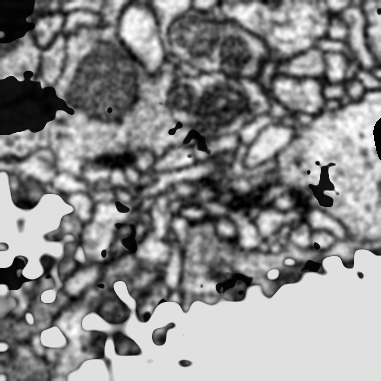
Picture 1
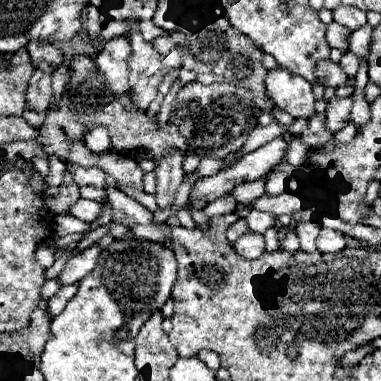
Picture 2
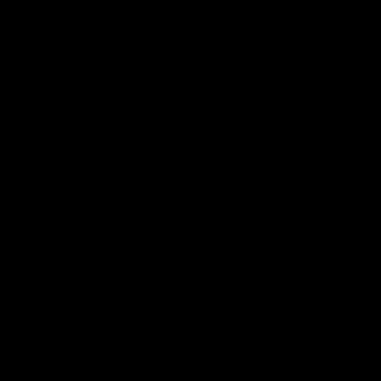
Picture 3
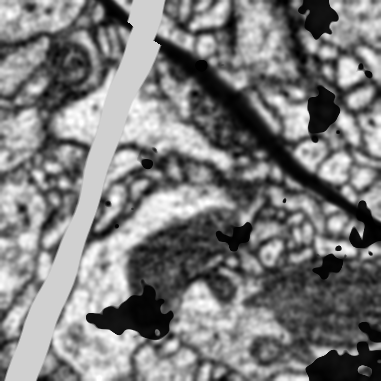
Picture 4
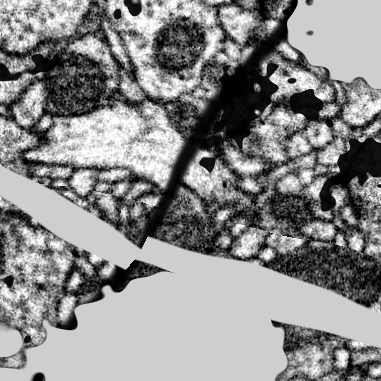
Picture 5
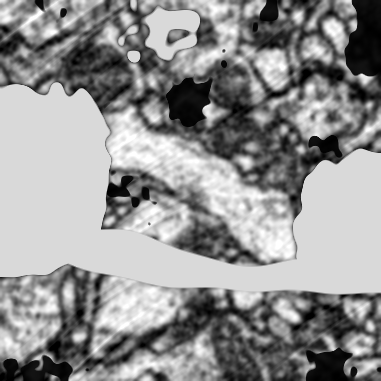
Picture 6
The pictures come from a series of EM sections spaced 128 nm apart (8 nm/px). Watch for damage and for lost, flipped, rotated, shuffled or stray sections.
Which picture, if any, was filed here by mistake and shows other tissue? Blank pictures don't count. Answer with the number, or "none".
none

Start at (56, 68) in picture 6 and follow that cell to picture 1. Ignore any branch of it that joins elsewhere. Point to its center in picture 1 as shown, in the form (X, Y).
(11, 58)

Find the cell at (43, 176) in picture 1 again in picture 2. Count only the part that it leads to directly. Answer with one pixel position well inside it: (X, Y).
(57, 169)

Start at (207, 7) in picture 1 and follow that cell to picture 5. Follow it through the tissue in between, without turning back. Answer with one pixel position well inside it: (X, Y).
(236, 22)

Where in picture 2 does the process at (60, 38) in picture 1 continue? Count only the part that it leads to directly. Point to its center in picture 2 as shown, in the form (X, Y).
(40, 92)

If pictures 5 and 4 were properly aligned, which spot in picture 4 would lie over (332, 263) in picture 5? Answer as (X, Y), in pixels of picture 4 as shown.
(340, 291)

